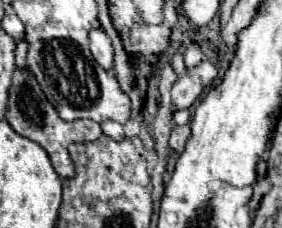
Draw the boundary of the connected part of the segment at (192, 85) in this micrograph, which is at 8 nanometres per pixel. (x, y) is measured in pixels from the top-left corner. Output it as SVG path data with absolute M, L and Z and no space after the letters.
M203 61L197 67L189 69L187 75L179 77L177 83L173 85L173 107L175 109L191 107L203 93L203 89L213 83L217 73L219 71L211 61Z

